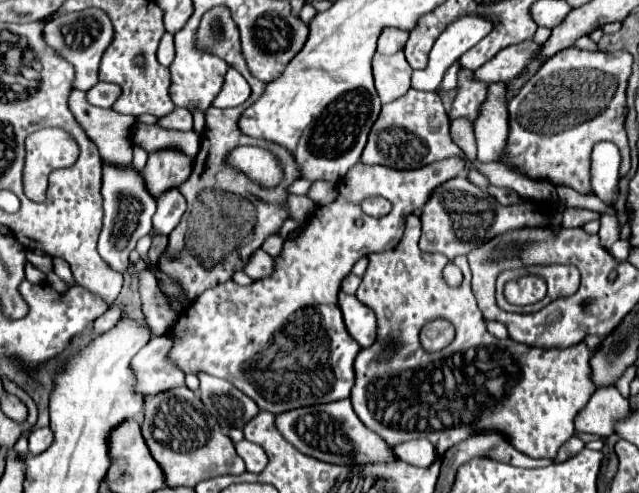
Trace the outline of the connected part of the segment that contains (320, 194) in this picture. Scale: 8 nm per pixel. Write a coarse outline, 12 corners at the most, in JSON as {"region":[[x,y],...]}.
{"region":[[315,181],[307,193],[317,205],[329,205],[337,197],[337,187]]}

